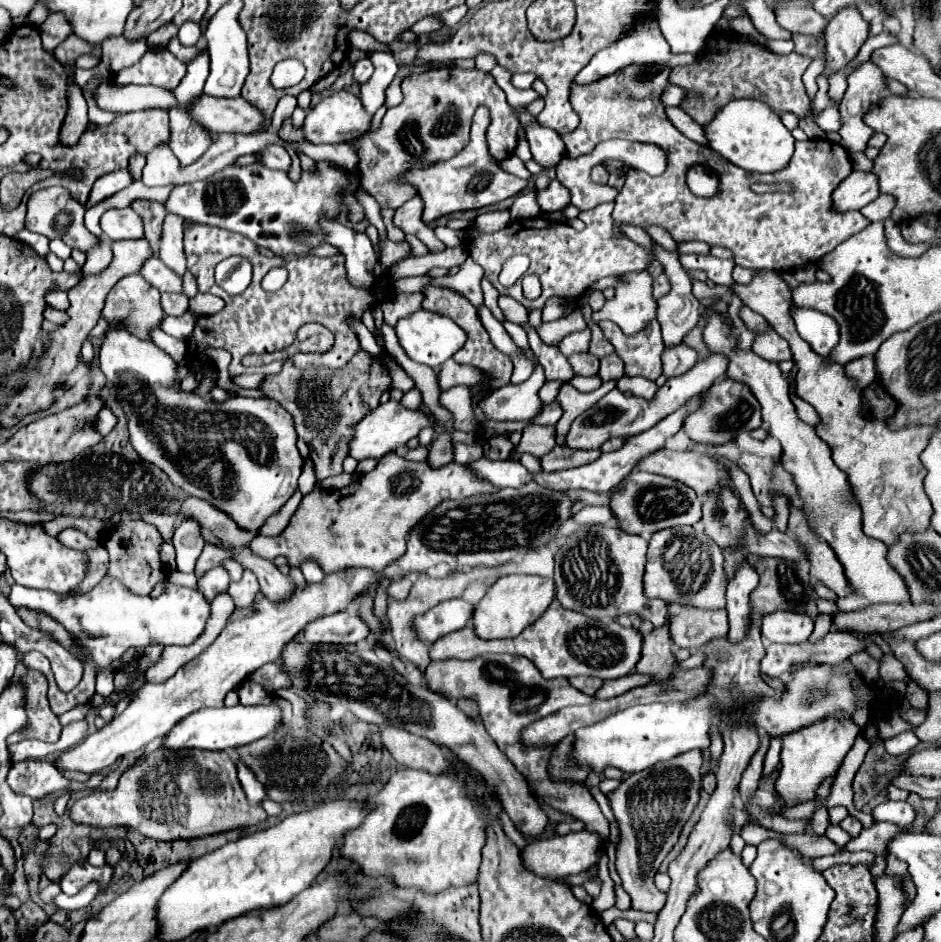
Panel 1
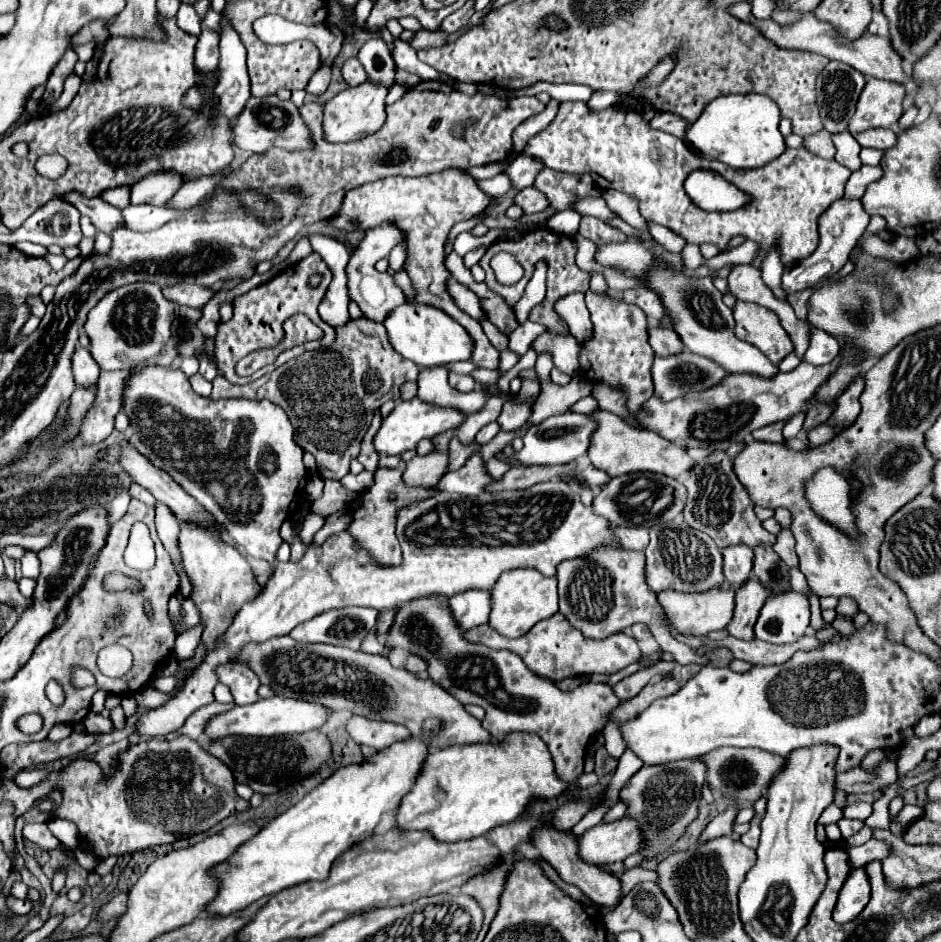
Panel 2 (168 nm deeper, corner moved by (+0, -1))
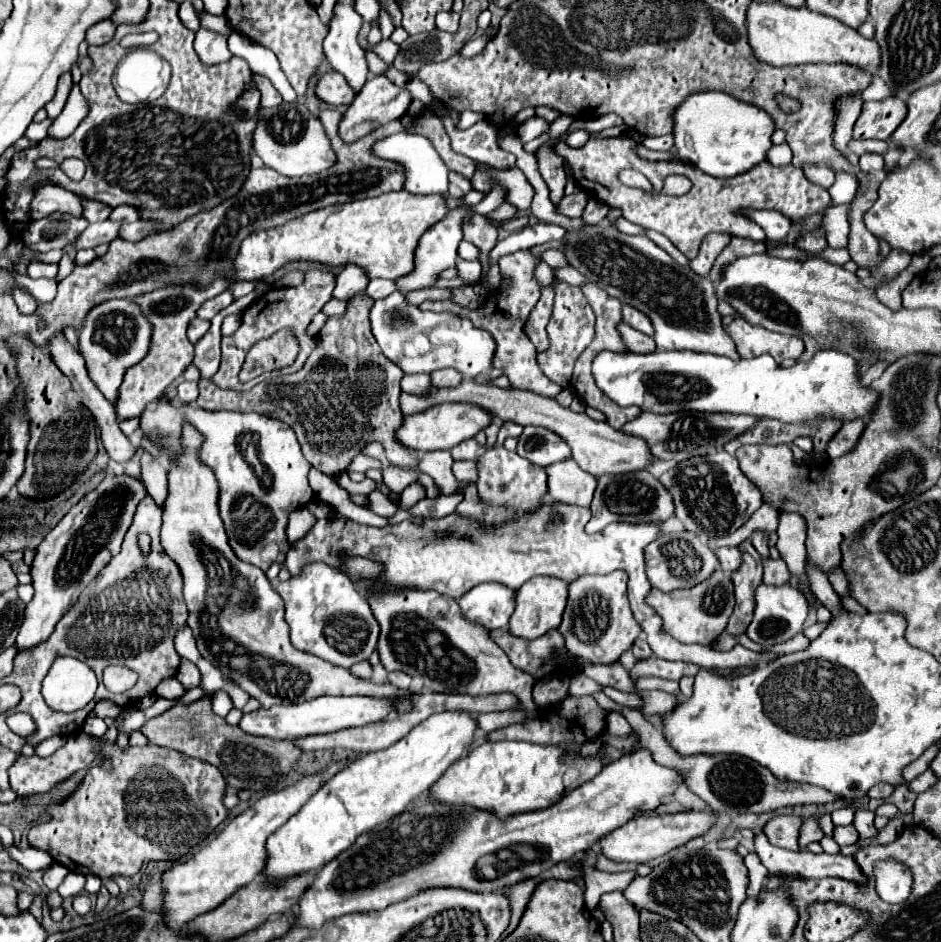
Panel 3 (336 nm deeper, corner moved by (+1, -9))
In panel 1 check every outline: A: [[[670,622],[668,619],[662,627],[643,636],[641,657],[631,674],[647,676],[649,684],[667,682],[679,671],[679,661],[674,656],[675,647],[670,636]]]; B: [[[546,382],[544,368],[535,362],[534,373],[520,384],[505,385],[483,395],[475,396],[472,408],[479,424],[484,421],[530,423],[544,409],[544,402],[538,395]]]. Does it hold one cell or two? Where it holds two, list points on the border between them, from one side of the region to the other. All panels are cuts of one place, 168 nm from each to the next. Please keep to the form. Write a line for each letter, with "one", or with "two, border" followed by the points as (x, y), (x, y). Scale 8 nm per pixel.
A: one
B: one

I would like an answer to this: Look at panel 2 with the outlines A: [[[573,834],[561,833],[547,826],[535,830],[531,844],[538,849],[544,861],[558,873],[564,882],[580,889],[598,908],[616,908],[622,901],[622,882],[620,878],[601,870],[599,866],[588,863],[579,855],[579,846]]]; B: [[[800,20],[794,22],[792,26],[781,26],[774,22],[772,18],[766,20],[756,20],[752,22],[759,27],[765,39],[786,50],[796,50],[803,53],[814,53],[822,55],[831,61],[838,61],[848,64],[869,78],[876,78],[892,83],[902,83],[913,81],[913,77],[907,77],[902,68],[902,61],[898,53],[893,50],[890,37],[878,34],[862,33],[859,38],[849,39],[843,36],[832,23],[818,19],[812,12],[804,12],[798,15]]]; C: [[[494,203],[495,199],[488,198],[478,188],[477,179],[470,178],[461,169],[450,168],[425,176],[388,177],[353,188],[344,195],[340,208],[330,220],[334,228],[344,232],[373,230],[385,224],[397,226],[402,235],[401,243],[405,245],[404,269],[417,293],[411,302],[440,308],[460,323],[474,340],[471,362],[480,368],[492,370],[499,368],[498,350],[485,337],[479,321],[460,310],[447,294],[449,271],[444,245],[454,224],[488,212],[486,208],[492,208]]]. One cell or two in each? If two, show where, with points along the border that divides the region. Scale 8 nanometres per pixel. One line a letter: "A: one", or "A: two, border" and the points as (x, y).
A: one
B: one
C: one

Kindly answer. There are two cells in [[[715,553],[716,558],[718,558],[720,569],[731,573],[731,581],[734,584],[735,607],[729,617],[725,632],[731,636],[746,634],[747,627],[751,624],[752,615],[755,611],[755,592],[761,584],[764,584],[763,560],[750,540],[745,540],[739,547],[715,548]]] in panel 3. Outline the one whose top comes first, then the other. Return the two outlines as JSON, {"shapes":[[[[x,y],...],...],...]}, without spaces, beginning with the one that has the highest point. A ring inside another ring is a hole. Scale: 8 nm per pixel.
{"shapes":[[[[745,540],[738,548],[742,554],[742,563],[739,569],[731,574],[735,607],[725,628],[725,632],[731,636],[746,634],[755,611],[755,592],[761,584],[764,584],[763,560],[751,541]]],[[[718,547],[715,548],[715,553],[720,569],[731,574],[739,569],[739,565],[742,563],[742,554],[738,547]]]]}

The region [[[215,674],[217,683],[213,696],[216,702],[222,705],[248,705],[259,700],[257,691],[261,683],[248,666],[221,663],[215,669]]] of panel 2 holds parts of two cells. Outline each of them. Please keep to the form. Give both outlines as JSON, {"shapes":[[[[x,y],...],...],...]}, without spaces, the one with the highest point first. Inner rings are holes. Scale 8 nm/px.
{"shapes":[[[[221,663],[215,669],[217,683],[224,684],[230,689],[234,703],[248,705],[259,700],[257,693],[261,686],[256,673],[248,666],[236,663]]],[[[216,683],[213,690],[213,696],[215,701],[221,703],[222,705],[234,703],[234,697],[232,697],[230,689],[224,684]]]]}

